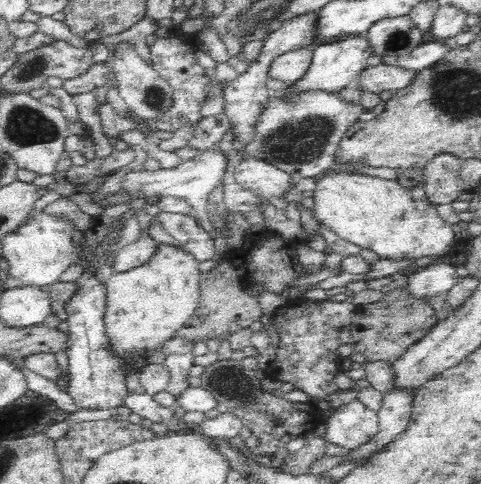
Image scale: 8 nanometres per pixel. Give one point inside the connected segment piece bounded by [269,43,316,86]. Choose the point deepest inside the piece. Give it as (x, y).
(290, 67)

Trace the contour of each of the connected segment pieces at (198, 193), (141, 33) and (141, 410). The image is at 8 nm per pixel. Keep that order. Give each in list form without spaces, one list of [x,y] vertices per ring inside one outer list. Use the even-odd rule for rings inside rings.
[[[214,146],[212,148],[204,148],[204,150],[196,152],[192,158],[184,160],[178,167],[170,169],[161,168],[156,171],[143,170],[129,172],[122,182],[120,192],[116,195],[106,197],[99,196],[99,202],[106,205],[116,204],[118,195],[124,196],[123,201],[126,202],[126,204],[130,201],[130,198],[147,199],[150,196],[166,195],[178,197],[179,199],[184,199],[192,206],[194,212],[192,212],[190,216],[194,216],[194,218],[200,222],[200,226],[206,228],[206,230],[210,232],[212,239],[214,239],[217,235],[217,231],[213,227],[211,218],[206,214],[207,197],[214,188],[220,186],[220,182],[223,182],[224,174],[226,174],[226,170],[228,170],[228,166],[230,166],[230,158],[226,156],[226,152],[224,152],[222,148],[218,148],[218,150],[215,149]]]
[[[144,16],[140,22],[136,22],[132,28],[128,28],[126,32],[120,32],[120,34],[112,34],[112,36],[106,36],[101,39],[101,43],[108,47],[113,44],[118,44],[122,40],[128,40],[134,44],[134,49],[137,55],[148,65],[150,65],[150,48],[147,45],[146,38],[151,34],[155,34],[162,22],[150,18],[150,16]]]
[[[127,390],[121,401],[122,405],[130,408],[130,412],[134,412],[134,414],[139,414],[143,418],[148,418],[154,422],[164,422],[170,432],[172,430],[191,432],[184,425],[184,421],[173,416],[174,412],[165,406],[160,406],[153,397],[141,390],[136,390],[135,392]]]

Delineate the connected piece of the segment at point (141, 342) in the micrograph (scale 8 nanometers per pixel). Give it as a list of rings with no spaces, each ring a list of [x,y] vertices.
[[[158,242],[156,244],[156,250],[153,250],[153,253],[148,257],[147,261],[144,261],[144,264],[138,265],[136,268],[132,268],[132,270],[128,270],[128,272],[120,272],[113,273],[111,278],[109,278],[106,282],[106,298],[107,298],[107,306],[106,306],[106,328],[108,337],[110,337],[110,341],[112,341],[112,347],[114,347],[114,351],[118,351],[125,361],[128,359],[128,355],[130,354],[140,354],[145,356],[144,352],[146,350],[162,350],[162,346],[164,342],[168,341],[172,334],[176,332],[187,320],[192,316],[192,313],[195,311],[199,296],[201,292],[199,291],[200,280],[202,276],[202,271],[198,265],[200,261],[194,257],[194,255],[190,251],[186,251],[182,245],[178,244],[166,244],[166,242]]]

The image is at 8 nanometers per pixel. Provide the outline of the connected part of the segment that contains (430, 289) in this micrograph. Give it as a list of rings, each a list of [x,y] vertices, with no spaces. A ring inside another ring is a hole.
[[[442,262],[418,268],[408,276],[408,289],[417,299],[440,295],[442,292],[448,293],[461,281],[457,269],[452,264]]]

